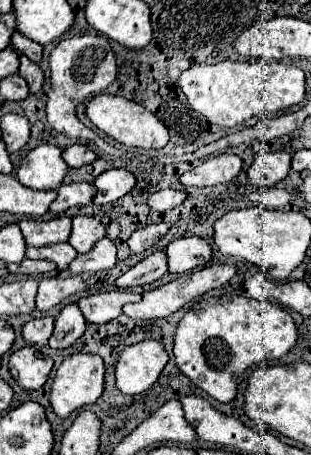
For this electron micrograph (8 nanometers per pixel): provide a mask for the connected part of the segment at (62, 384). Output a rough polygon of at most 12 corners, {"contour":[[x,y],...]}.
{"contour":[[96,354],[68,356],[54,378],[58,418],[94,404],[104,392]]}

